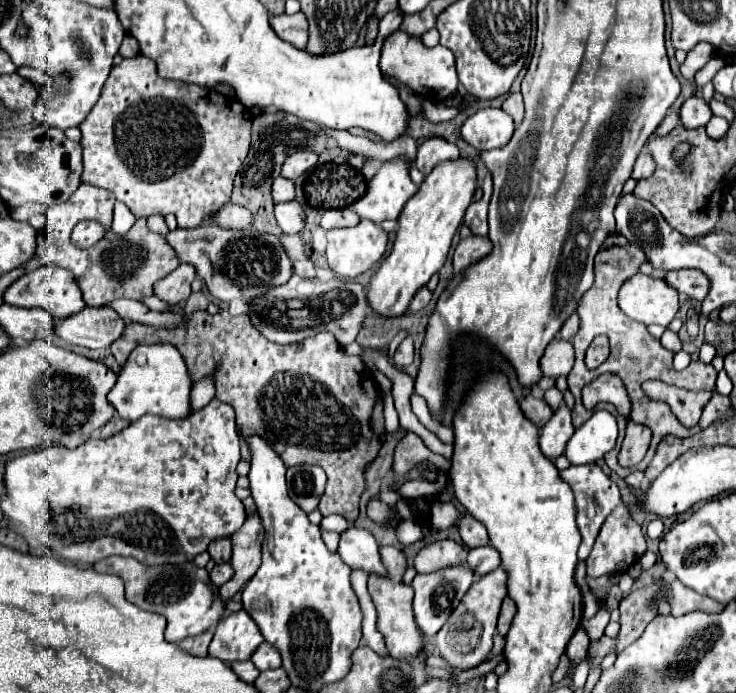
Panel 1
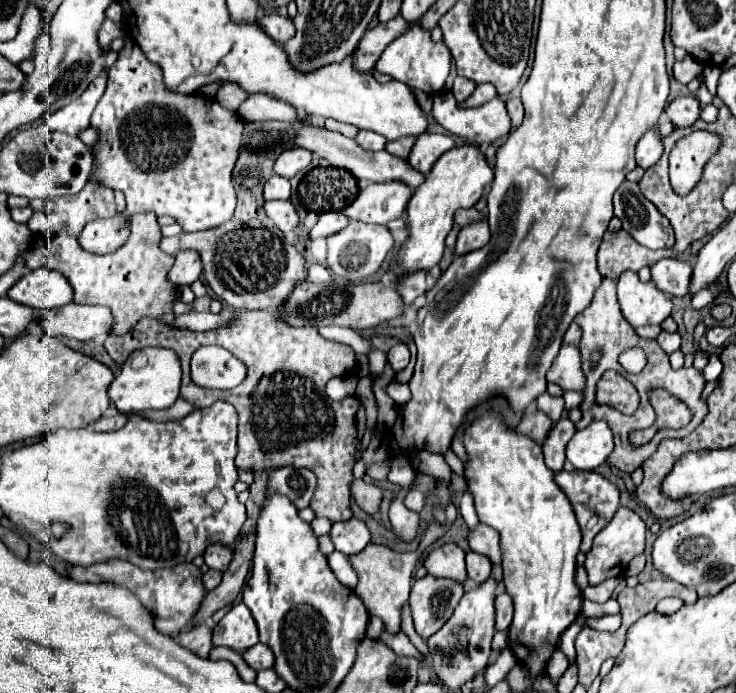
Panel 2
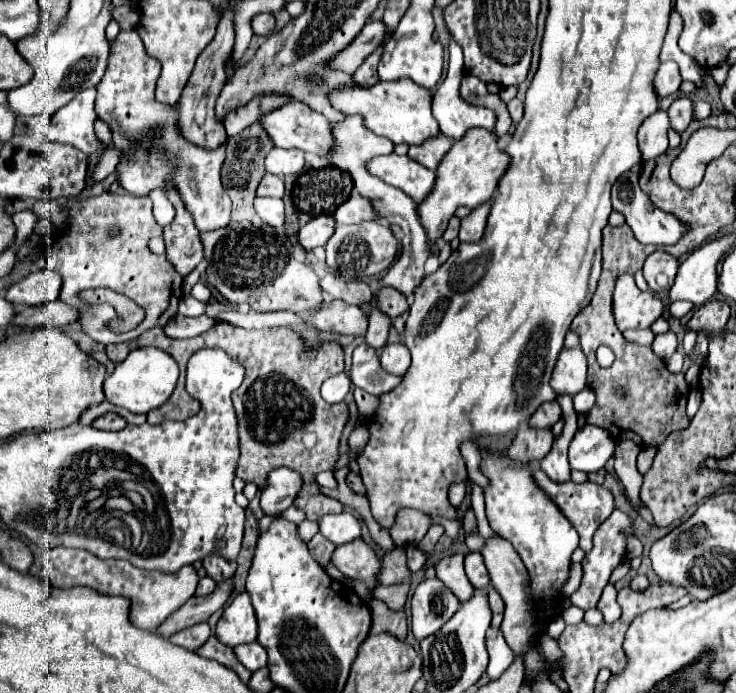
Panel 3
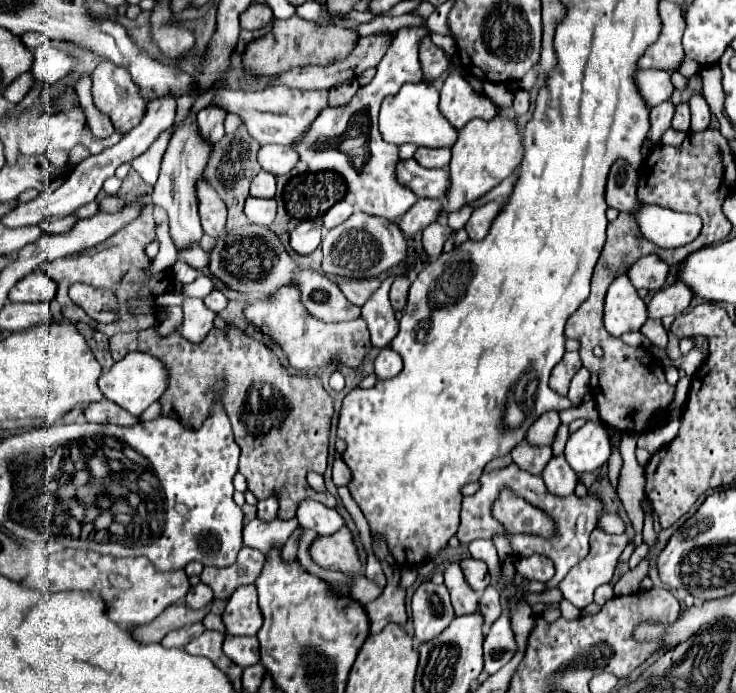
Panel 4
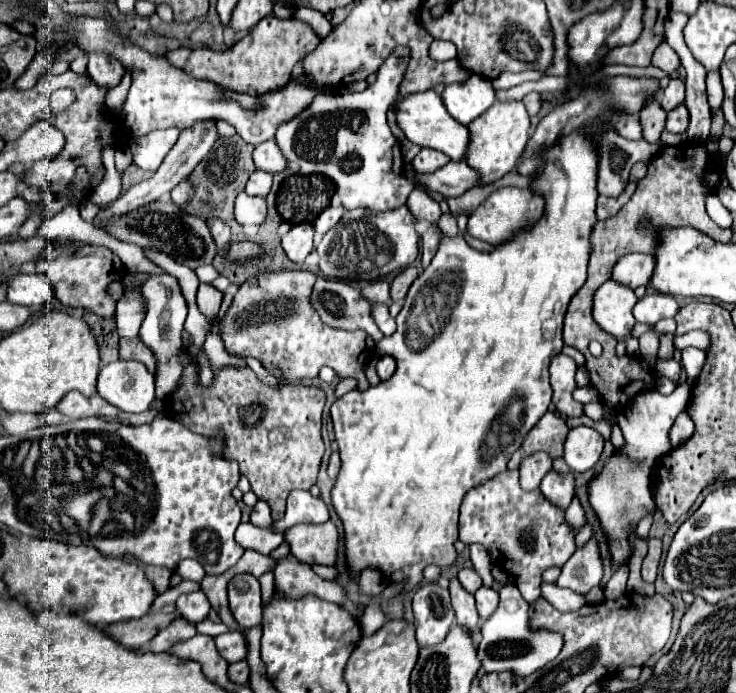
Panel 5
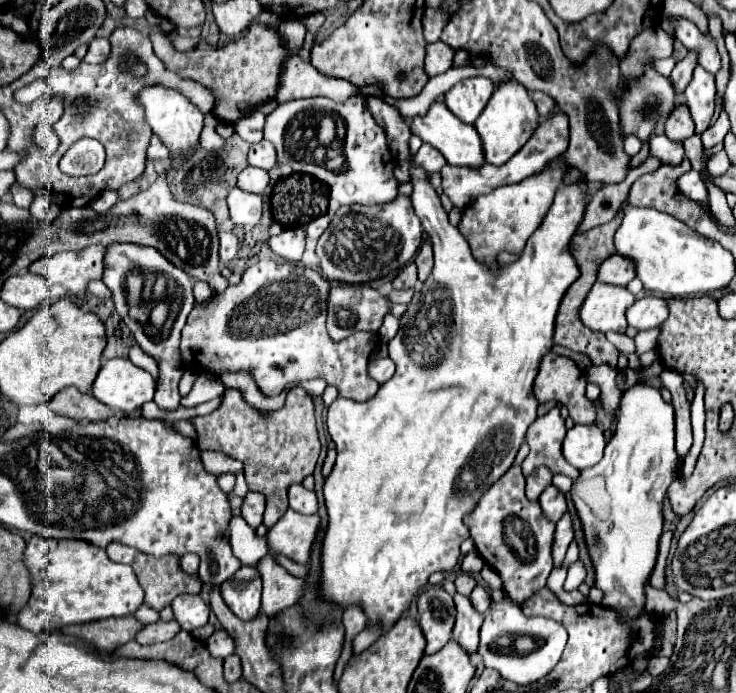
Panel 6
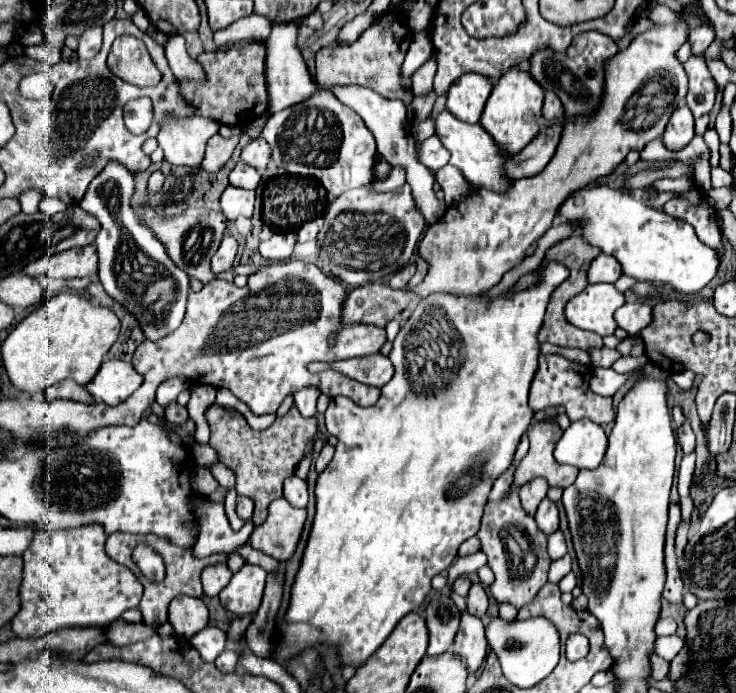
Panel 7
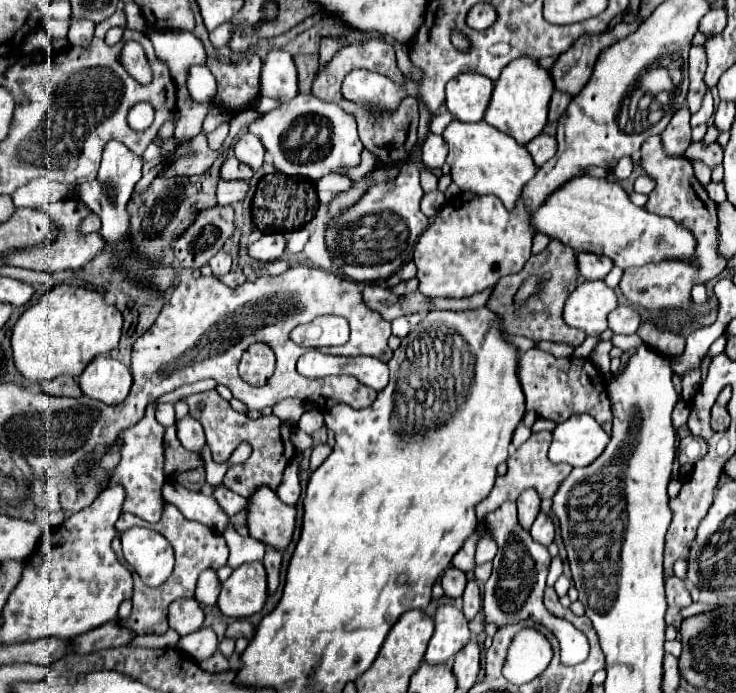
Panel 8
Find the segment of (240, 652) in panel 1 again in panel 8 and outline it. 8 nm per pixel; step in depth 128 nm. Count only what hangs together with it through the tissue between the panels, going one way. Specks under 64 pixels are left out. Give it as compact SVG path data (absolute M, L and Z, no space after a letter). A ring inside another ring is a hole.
M250 562L236 568L234 574L222 584L218 606L226 616L248 618L262 610L266 596L266 570L262 562Z

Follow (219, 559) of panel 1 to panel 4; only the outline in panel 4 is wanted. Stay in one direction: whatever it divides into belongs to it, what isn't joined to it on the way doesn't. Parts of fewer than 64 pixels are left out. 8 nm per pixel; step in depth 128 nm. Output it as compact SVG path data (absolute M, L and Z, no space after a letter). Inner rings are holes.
M242 548L238 554L238 560L232 566L216 568L206 566L200 574L202 582L208 584L214 590L216 600L228 598L238 586L254 584L260 570L264 566L264 554L254 548Z

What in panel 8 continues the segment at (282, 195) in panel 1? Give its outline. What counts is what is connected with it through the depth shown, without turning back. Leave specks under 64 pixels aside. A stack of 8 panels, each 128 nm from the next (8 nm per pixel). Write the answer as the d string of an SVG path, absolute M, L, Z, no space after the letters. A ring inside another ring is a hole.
M230 156L230 158L224 162L220 174L222 174L224 180L246 180L246 182L254 176L252 168L246 166L246 164L242 164L242 162L236 160L234 156Z

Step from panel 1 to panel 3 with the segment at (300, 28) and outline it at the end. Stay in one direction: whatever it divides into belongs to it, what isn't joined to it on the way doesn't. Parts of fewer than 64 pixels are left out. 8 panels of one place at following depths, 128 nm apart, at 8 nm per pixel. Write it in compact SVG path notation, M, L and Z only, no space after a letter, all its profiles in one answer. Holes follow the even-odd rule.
M256 14L252 18L252 28L256 36L270 36L274 32L274 26L276 26L276 20L272 14Z

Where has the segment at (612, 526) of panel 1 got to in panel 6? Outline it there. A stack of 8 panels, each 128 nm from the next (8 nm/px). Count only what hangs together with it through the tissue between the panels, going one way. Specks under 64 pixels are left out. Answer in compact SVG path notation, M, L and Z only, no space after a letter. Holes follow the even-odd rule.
M576 560L576 562L570 564L570 568L568 568L568 576L566 576L564 588L566 588L566 590L576 590L584 580L586 580L586 568L584 568L584 564L582 564L580 560Z

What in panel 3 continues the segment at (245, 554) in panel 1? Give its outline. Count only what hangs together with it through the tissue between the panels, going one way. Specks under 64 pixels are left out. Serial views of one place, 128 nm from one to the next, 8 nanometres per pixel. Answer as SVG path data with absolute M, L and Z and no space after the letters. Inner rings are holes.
M226 580L226 582L220 582L216 586L216 590L208 596L192 596L180 610L176 610L176 614L172 614L172 618L168 618L168 622L164 622L164 626L160 626L158 634L164 636L164 638L170 638L172 634L184 630L184 628L190 628L198 622L206 622L216 610L220 610L230 594L234 590L234 580Z

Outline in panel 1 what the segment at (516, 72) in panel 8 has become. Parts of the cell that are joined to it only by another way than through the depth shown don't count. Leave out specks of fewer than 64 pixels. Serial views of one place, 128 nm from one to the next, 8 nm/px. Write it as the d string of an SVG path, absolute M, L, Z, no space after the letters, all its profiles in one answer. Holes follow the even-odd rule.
M458 158L456 162L442 162L432 170L420 190L406 202L404 210L398 218L398 230L394 248L384 258L376 274L368 284L368 304L382 318L402 316L414 294L428 284L432 274L436 274L446 260L452 238L464 218L466 208L472 202L476 190L476 166L466 158Z

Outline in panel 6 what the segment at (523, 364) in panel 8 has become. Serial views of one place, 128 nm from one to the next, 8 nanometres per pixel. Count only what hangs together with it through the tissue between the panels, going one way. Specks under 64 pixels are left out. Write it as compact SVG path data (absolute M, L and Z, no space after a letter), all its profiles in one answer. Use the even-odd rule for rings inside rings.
M550 352L542 358L540 372L538 372L538 378L534 384L534 394L536 394L536 398L540 398L540 402L548 402L548 400L560 402L562 406L568 408L570 418L576 424L592 424L596 420L596 406L594 406L594 402L590 402L584 396L584 390L586 390L586 376L574 364L574 360L570 360L566 356L558 356L554 352Z

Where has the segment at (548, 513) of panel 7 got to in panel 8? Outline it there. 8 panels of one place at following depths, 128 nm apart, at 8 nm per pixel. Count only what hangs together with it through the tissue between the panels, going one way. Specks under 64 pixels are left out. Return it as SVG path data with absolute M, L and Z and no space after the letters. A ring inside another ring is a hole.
M540 512L538 518L534 520L530 532L532 532L532 538L536 538L536 542L548 546L554 540L554 524L552 524L552 518L548 514Z

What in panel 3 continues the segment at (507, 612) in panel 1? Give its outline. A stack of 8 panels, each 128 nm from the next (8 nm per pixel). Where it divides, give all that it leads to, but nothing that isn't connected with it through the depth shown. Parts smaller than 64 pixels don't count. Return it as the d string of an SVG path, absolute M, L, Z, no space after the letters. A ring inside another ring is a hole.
M488 588L488 598L490 598L490 608L492 608L492 628L500 628L502 618L504 618L504 600L494 588Z

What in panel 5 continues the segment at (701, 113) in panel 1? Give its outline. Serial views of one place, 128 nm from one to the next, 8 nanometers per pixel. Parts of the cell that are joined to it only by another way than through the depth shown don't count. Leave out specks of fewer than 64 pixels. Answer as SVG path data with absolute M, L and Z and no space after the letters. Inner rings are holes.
M680 104L676 110L672 110L672 114L668 114L668 120L666 120L666 130L668 130L668 132L674 132L674 134L686 132L688 122L690 122L688 110L686 110L686 106L684 106L684 104Z

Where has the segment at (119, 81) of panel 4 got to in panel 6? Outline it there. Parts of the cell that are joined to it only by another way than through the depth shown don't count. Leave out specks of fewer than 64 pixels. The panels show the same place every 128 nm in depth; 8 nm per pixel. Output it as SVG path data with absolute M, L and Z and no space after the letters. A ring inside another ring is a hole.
M94 38L88 46L88 52L84 56L84 62L88 64L102 64L110 56L110 42L106 38Z

